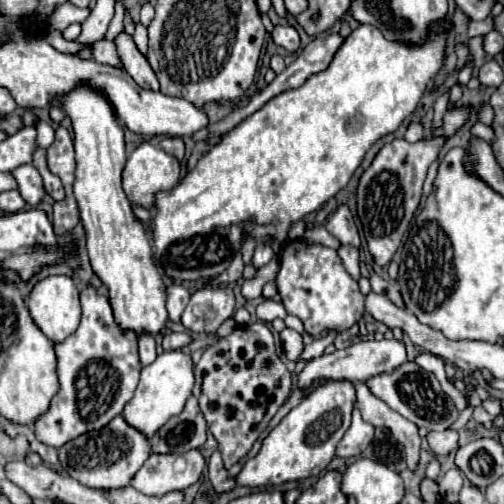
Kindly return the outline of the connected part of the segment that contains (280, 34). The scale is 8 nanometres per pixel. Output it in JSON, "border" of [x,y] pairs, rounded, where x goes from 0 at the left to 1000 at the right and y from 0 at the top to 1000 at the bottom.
{"border":[[[548,50],[536,69],[540,69],[540,81],[548,89],[563,93],[575,105],[583,105],[591,97],[591,89],[595,89],[595,73],[591,73],[591,65],[587,65],[587,58],[579,50]]]}

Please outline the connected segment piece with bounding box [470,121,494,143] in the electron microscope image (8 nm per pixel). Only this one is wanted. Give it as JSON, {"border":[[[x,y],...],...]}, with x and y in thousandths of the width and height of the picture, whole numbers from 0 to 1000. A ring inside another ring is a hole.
{"border":[[[952,240],[937,248],[937,256],[933,256],[933,264],[937,264],[940,272],[956,272],[956,276],[960,276],[960,280],[968,280],[968,284],[972,284],[972,280],[980,276],[980,260],[976,260],[976,256],[968,252],[968,248],[960,248],[960,244],[952,244]]]}

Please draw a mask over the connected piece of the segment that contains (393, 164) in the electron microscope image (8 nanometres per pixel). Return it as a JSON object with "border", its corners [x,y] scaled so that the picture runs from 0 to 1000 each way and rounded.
{"border":[[[853,272],[829,284],[810,284],[806,276],[782,276],[778,284],[762,288],[738,327],[722,339],[710,367],[710,431],[722,446],[722,466],[730,478],[730,494],[750,526],[770,526],[774,510],[786,502],[798,466],[806,462],[821,419],[833,407],[837,391],[837,363],[845,339],[857,319],[865,319],[873,292],[881,288],[885,272]]]}

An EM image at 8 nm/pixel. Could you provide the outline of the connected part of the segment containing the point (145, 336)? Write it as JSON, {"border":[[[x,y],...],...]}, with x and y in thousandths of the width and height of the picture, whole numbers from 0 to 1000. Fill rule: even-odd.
{"border":[[[278,661],[274,669],[274,685],[278,685],[278,716],[282,724],[294,724],[310,712],[310,677],[298,661]]]}

